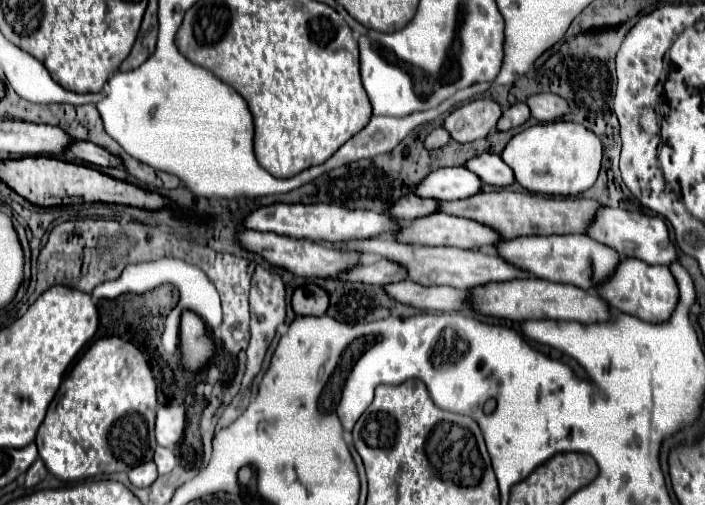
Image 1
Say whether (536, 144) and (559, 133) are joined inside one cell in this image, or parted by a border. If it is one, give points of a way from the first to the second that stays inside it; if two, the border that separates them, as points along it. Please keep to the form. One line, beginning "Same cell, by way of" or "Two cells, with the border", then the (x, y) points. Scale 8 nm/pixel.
Same cell, by way of (548, 136)

